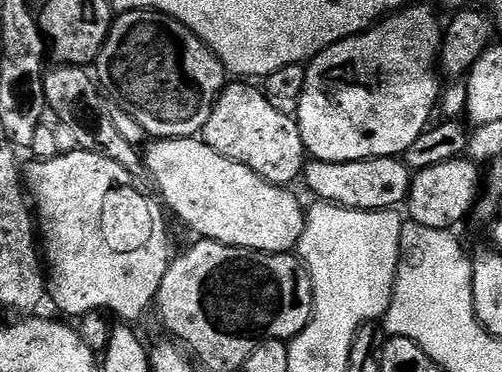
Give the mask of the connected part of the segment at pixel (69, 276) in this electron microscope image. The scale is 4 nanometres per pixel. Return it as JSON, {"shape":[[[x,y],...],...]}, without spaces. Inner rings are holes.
{"shape":[[[75,147],[60,152],[53,159],[31,159],[28,162],[21,177],[37,214],[37,233],[45,254],[45,289],[49,301],[71,317],[91,313],[94,309],[108,309],[113,316],[119,317],[115,319],[120,322],[135,323],[147,308],[155,305],[161,279],[165,279],[169,264],[164,206],[154,196],[146,197],[135,186],[138,185],[136,178],[125,171],[121,163],[113,163],[113,159],[104,153],[90,153],[88,149]]]}

